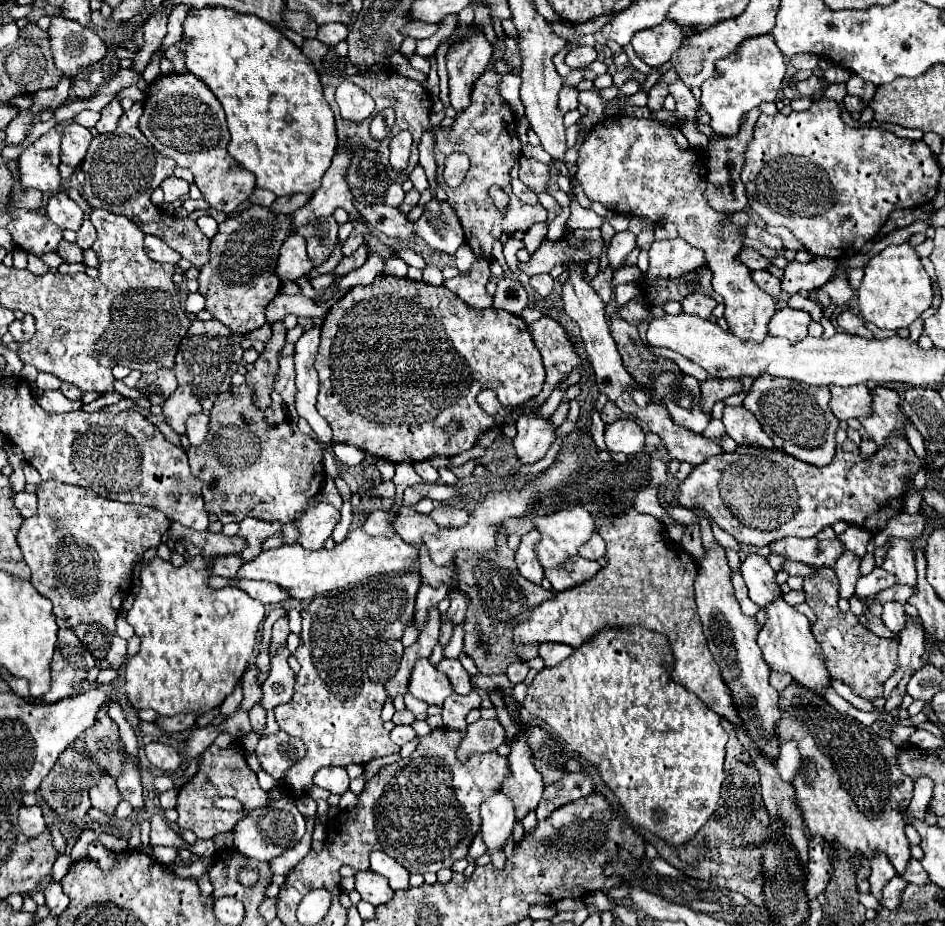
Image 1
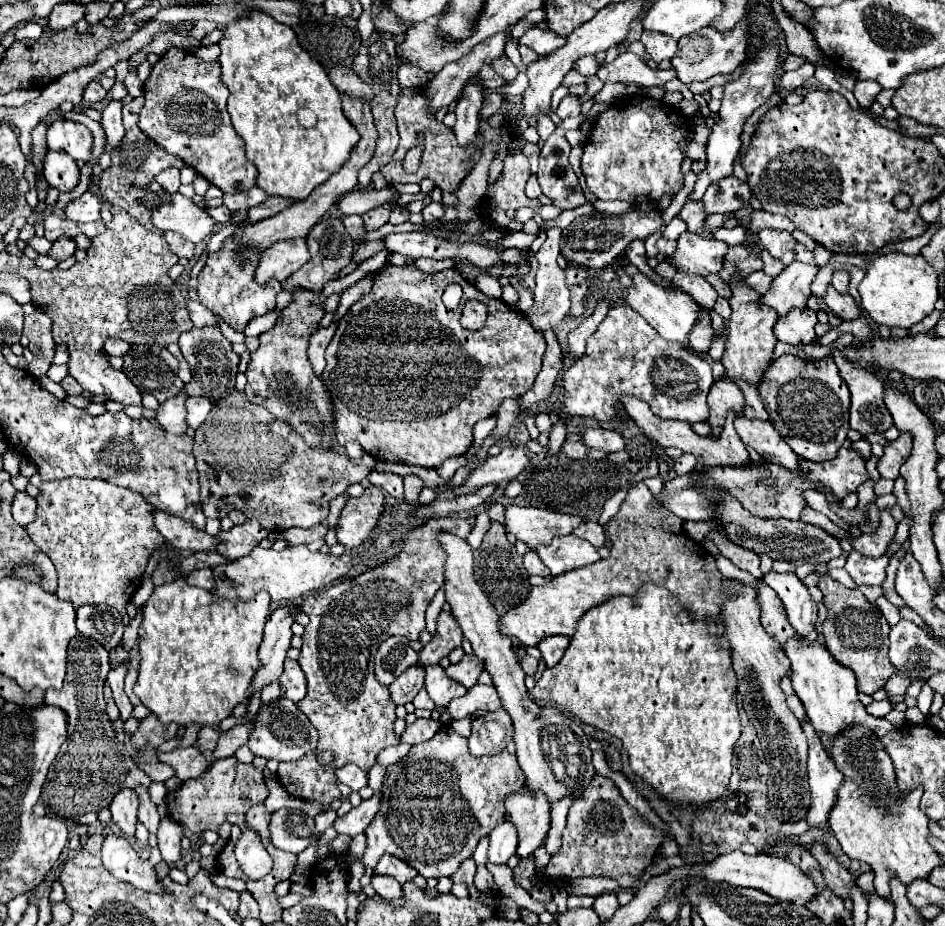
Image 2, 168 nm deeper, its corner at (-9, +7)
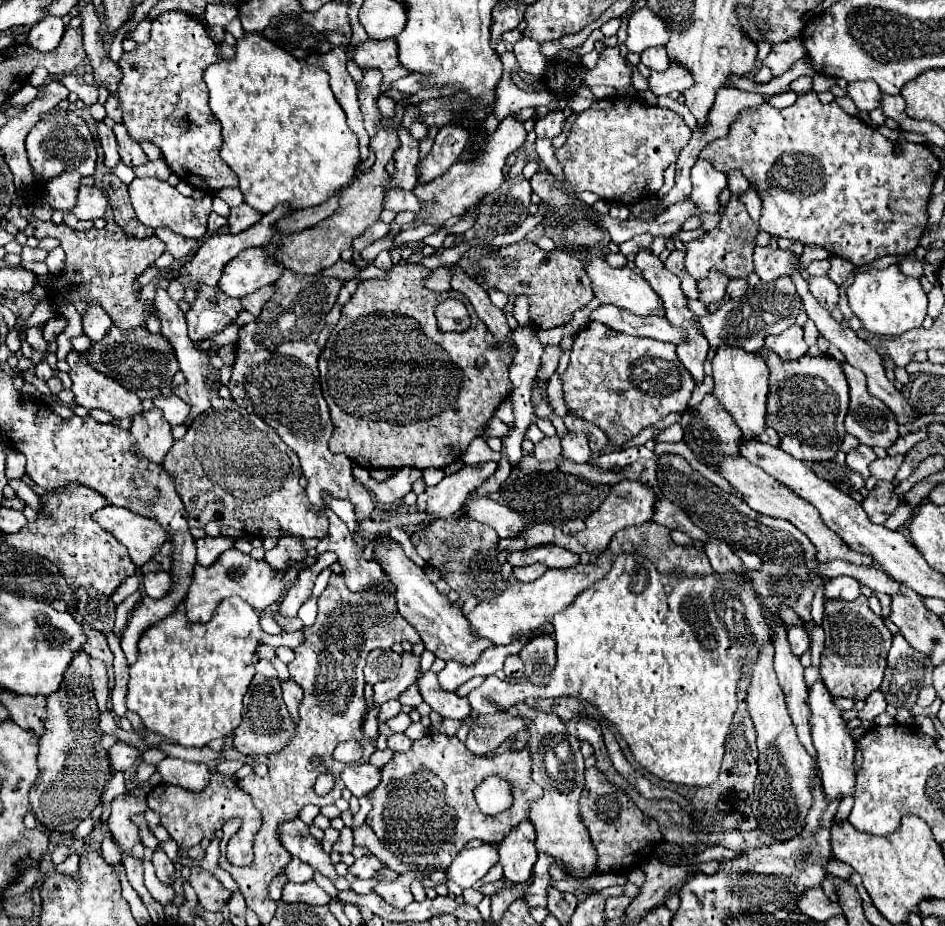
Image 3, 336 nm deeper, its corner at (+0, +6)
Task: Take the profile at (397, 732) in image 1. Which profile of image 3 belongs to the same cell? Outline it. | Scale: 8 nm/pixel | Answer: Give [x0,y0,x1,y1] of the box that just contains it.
[389,733,413,751]

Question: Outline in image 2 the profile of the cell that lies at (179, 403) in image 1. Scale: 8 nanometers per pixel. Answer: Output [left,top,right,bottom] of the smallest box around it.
[156,392,186,436]

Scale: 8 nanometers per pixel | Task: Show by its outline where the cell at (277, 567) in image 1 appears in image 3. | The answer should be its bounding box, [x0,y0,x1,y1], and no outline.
[187,549,295,623]

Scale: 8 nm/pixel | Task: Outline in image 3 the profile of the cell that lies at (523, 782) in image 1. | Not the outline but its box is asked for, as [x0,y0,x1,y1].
[499,821,537,883]

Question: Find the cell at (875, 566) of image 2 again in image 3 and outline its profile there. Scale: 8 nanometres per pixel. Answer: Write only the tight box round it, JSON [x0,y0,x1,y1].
[825,577,861,601]

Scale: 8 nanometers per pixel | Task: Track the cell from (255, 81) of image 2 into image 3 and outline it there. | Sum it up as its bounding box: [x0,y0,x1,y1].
[205,31,359,213]

